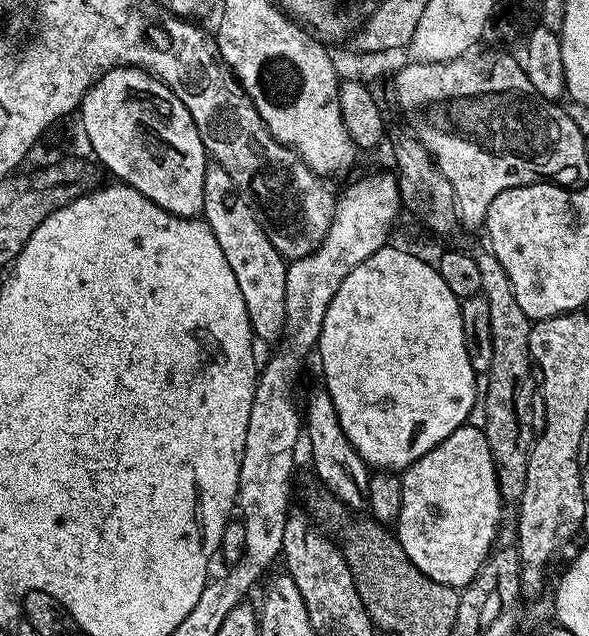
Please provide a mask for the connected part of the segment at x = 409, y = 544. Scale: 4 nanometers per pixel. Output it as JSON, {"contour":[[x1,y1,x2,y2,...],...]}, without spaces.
{"contour":[[473,424,456,428,432,452,428,452,414,465,407,466,401,475,402,503,396,519,396,537,408,560,432,580,445,586,465,588,482,566,482,561,492,549,491,535,495,533,495,523,482,522,482,505,495,501,494,461,486,443,485,433]]}

